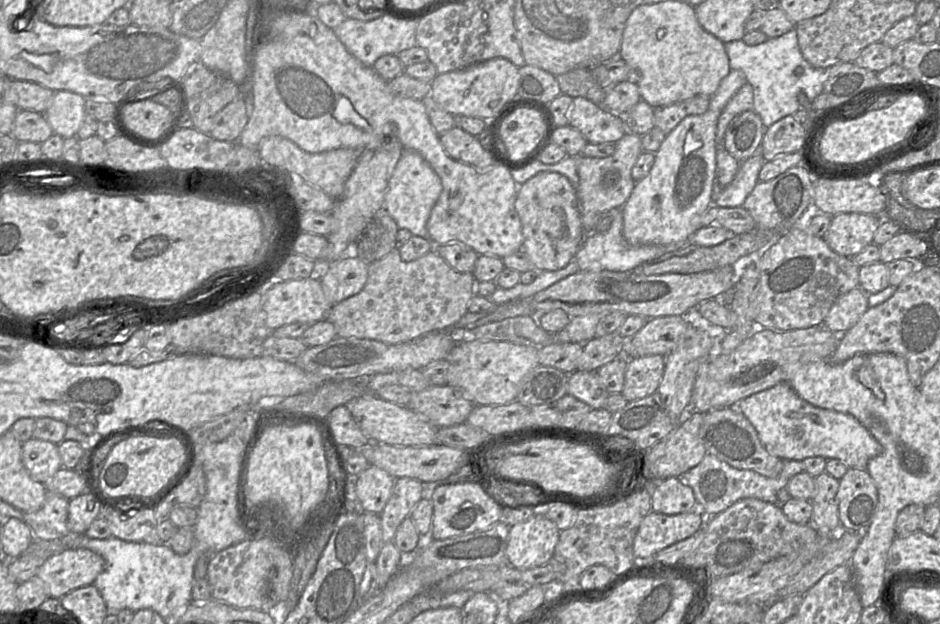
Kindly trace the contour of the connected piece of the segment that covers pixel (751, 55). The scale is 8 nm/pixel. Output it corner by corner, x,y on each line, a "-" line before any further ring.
795,28
761,44
748,45
743,39
724,43
731,70
741,70
753,88
753,110
760,116
765,127
781,118
792,115
800,108
798,94
803,91
812,101
823,92
830,68
815,68
803,57

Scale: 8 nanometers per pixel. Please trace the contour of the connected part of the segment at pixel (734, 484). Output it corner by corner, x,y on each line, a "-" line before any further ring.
706,453
701,462
681,474
678,478
682,483
690,486
699,504
698,510
707,517
714,517
739,500
754,498
771,504
778,504
777,493
785,488
789,480
804,471
803,461
783,460
783,469
775,478
768,478
752,470
742,470
730,466
713,455

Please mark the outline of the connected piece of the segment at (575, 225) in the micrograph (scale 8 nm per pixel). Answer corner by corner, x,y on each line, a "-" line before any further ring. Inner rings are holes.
542,171
518,184
515,210
519,216
523,250
537,271
556,271
574,259
586,237
578,210
575,187
569,179
553,171

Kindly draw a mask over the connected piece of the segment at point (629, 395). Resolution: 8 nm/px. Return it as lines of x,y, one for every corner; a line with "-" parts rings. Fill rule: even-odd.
659,354
628,359
624,386
621,394
628,402
631,402
655,393
664,373
664,366
665,357

